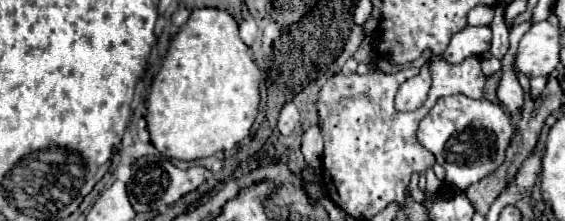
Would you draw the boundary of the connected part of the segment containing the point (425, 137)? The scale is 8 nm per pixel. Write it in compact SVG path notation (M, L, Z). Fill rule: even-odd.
M462 94L440 98L418 126L418 142L436 156L436 162L446 168L444 184L454 190L488 178L506 158L506 150L516 136L516 124L502 106L488 100L472 100Z

